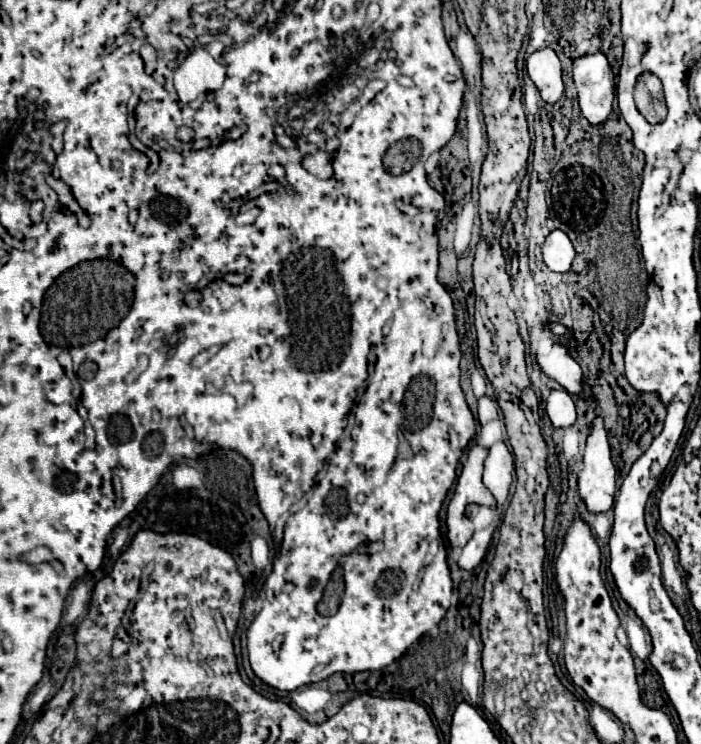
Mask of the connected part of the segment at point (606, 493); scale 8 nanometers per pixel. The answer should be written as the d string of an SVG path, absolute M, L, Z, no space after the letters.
M601 415L591 421L591 431L583 455L583 471L579 473L577 485L589 513L607 513L613 507L617 471L611 461L611 449Z

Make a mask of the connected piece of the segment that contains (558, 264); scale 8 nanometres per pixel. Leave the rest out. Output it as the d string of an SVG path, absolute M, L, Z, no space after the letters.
M551 231L543 245L543 261L555 273L567 273L575 259L575 249L563 231Z

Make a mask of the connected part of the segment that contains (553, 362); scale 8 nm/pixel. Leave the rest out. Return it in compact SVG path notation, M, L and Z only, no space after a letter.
M553 345L553 349L547 355L537 355L537 363L541 365L543 373L549 379L555 379L559 385L563 385L571 395L579 395L587 387L587 379L579 367L579 363L571 357L569 349L565 345Z

